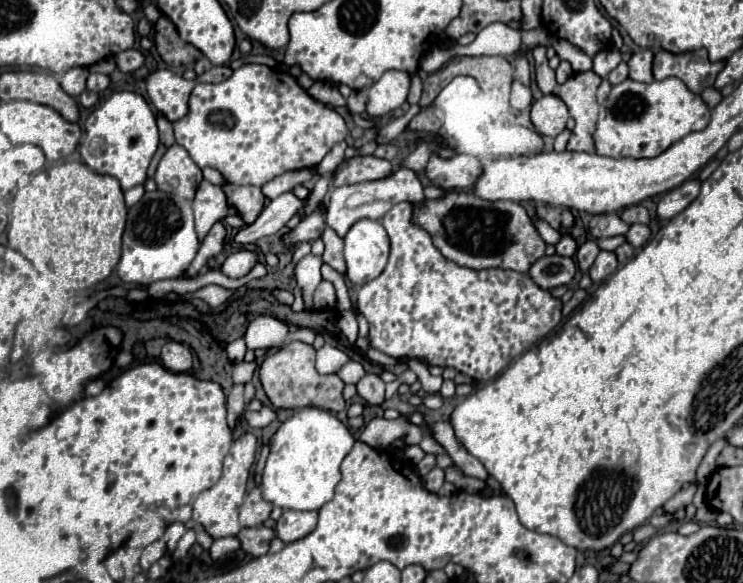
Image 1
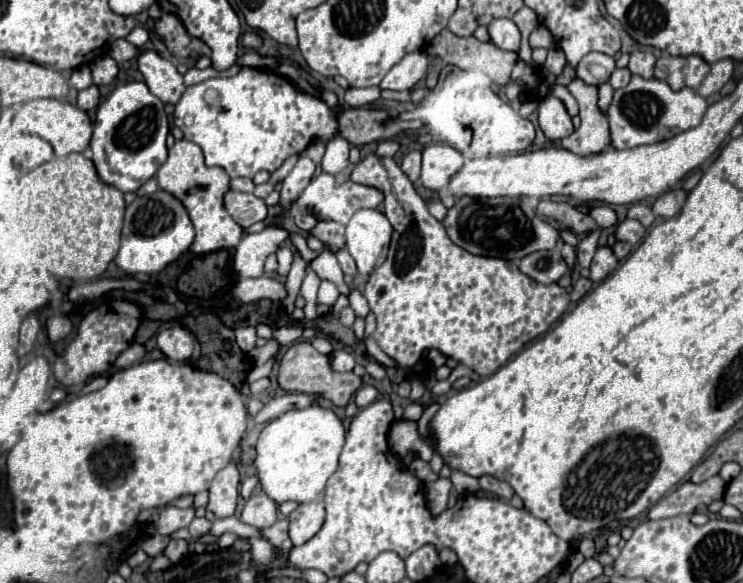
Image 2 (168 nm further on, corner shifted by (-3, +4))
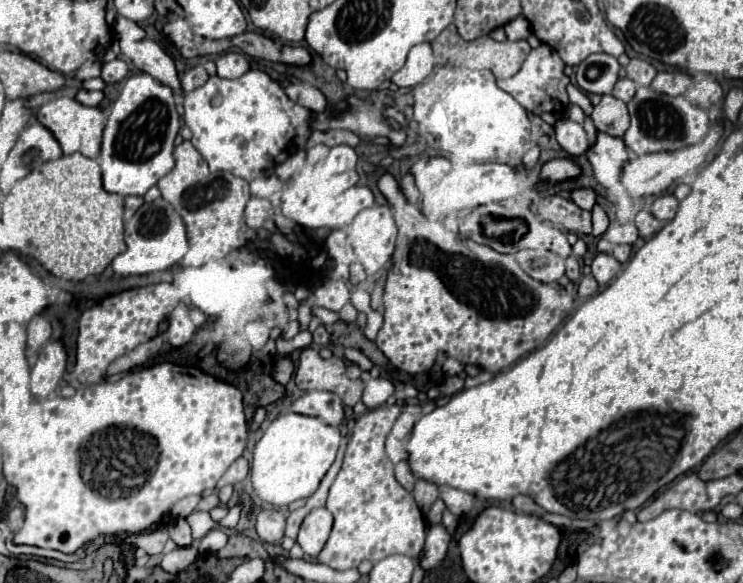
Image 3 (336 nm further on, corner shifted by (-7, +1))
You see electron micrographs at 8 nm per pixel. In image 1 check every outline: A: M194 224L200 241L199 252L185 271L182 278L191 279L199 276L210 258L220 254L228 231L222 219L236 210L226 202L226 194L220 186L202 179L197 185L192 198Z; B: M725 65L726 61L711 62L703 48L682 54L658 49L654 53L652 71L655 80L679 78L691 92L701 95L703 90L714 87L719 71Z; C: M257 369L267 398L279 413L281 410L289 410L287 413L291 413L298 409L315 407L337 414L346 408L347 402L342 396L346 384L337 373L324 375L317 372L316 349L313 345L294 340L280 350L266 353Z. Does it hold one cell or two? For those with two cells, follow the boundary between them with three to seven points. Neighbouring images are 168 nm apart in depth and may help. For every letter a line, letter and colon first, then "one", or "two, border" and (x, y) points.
A: two, border (221, 221), (219, 220), (208, 231), (202, 242)
B: one
C: one

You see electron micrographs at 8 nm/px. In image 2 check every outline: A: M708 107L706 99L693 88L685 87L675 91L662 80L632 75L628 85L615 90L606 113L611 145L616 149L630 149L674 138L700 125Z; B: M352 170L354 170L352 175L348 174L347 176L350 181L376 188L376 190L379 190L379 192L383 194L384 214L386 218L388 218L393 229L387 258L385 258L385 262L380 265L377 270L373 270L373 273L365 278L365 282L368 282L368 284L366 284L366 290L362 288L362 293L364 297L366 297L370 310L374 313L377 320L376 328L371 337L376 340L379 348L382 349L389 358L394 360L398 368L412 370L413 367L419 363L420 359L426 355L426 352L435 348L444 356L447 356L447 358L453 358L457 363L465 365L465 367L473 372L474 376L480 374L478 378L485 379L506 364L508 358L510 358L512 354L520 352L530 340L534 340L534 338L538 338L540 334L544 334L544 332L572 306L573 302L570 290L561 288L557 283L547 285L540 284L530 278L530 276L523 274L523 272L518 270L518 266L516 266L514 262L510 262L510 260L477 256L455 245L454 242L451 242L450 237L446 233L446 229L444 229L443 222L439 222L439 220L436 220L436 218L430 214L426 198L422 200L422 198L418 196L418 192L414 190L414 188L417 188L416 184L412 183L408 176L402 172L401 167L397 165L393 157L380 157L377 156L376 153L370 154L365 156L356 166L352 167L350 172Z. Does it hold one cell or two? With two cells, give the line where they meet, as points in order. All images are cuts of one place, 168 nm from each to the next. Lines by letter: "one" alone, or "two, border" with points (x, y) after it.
A: one
B: one

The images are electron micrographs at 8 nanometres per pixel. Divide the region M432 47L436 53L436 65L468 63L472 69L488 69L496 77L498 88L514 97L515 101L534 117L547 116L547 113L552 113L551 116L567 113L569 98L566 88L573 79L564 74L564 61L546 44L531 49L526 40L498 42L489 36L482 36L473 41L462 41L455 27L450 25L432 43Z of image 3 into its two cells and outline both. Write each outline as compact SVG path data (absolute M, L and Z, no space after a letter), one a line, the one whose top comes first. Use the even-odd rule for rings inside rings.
M452 25L432 43L432 47L434 47L434 53L436 53L436 65L468 63L472 69L488 69L496 77L496 80L507 79L507 77L512 77L518 73L531 51L531 46L528 45L526 40L498 42L489 36L482 36L473 39L473 41L462 41Z
M541 44L538 48L531 49L518 73L507 79L496 80L496 83L499 89L514 97L534 117L547 116L547 113L552 113L551 116L565 115L569 108L566 88L573 79L564 74L564 66L564 61L554 49Z

